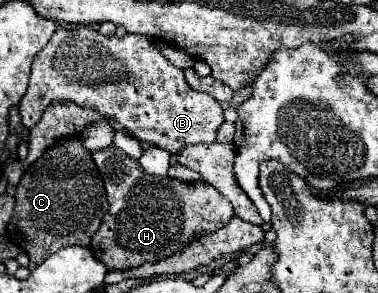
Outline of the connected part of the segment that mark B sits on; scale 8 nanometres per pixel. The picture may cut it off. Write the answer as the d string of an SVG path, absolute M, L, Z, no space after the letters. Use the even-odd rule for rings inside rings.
M89 27L57 29L53 39L37 53L29 89L19 103L25 127L33 127L53 103L75 103L109 115L139 141L153 143L169 153L181 153L187 145L213 143L223 123L221 103L187 85L183 69L169 63L145 35L105 37Z

